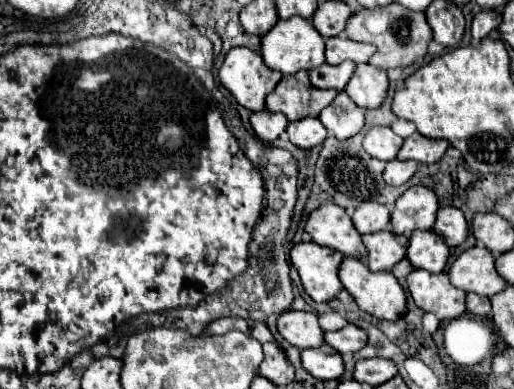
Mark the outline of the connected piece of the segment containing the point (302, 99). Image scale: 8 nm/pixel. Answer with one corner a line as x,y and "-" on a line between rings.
305,70
283,76
277,88
265,98
269,112
283,112
289,122
317,116
337,96
337,90
319,90
309,82

